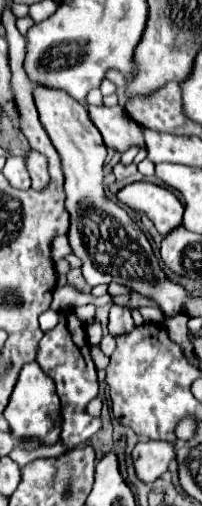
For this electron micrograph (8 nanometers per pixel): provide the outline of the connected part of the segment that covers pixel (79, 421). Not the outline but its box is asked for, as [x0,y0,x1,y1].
[36,309,102,451]

